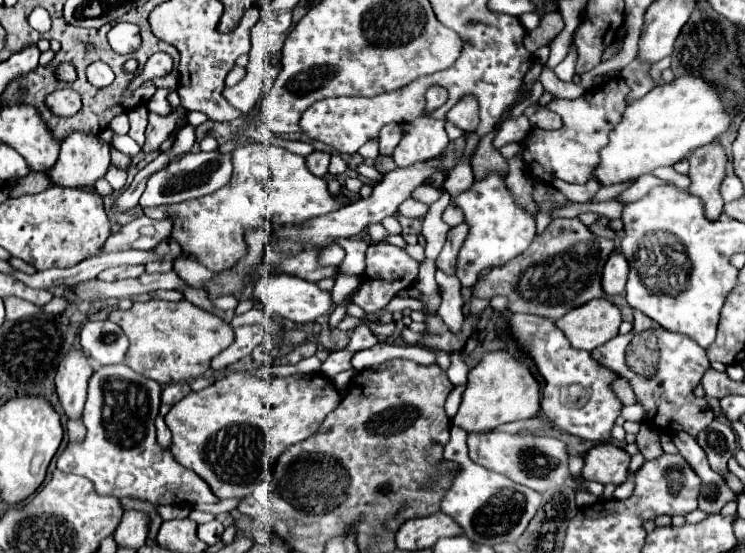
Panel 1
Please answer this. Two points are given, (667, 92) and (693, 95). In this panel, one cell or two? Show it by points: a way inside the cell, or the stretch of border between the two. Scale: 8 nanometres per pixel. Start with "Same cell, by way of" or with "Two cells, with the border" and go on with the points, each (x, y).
Same cell, by way of (670, 95)

